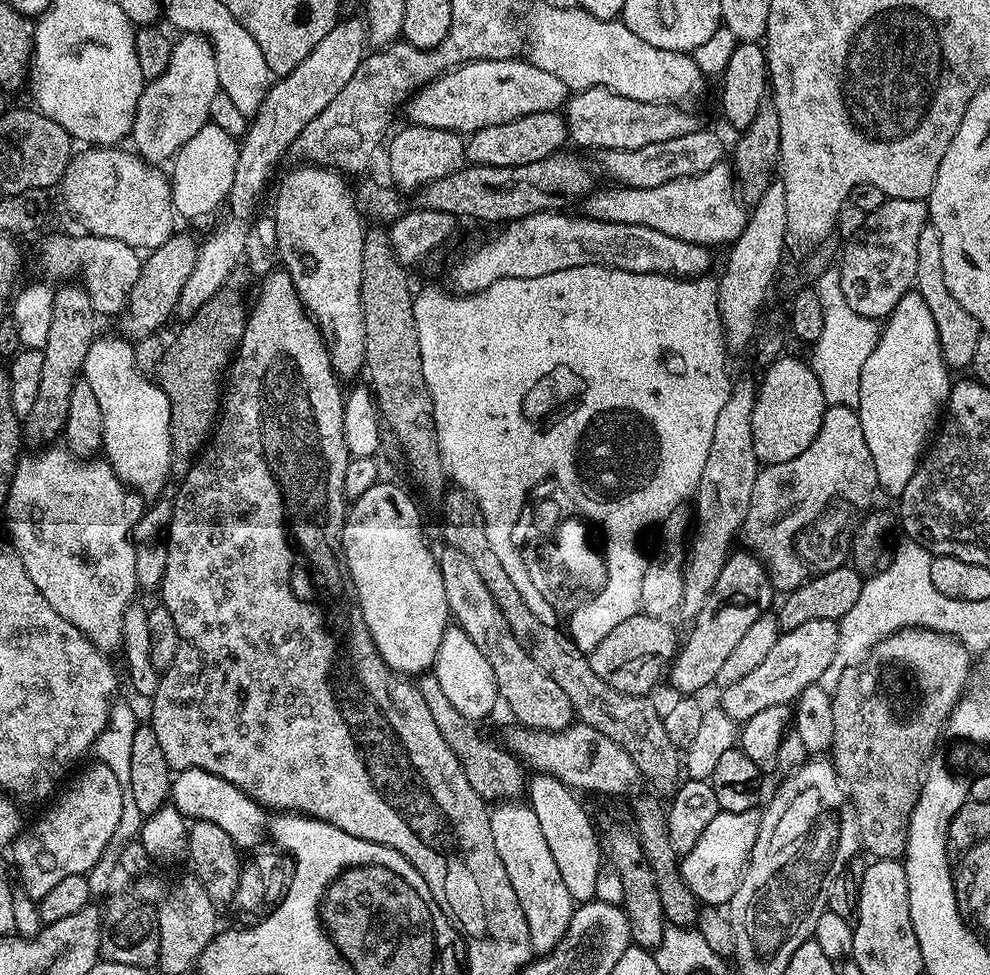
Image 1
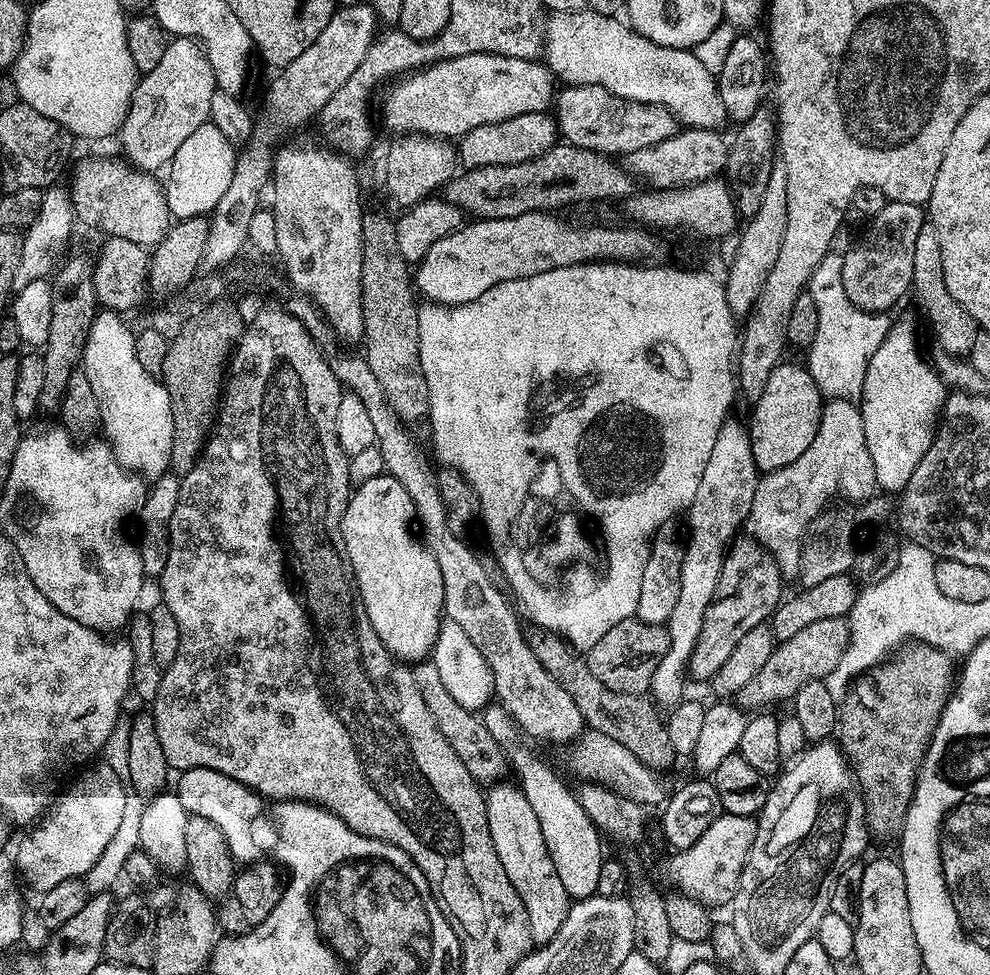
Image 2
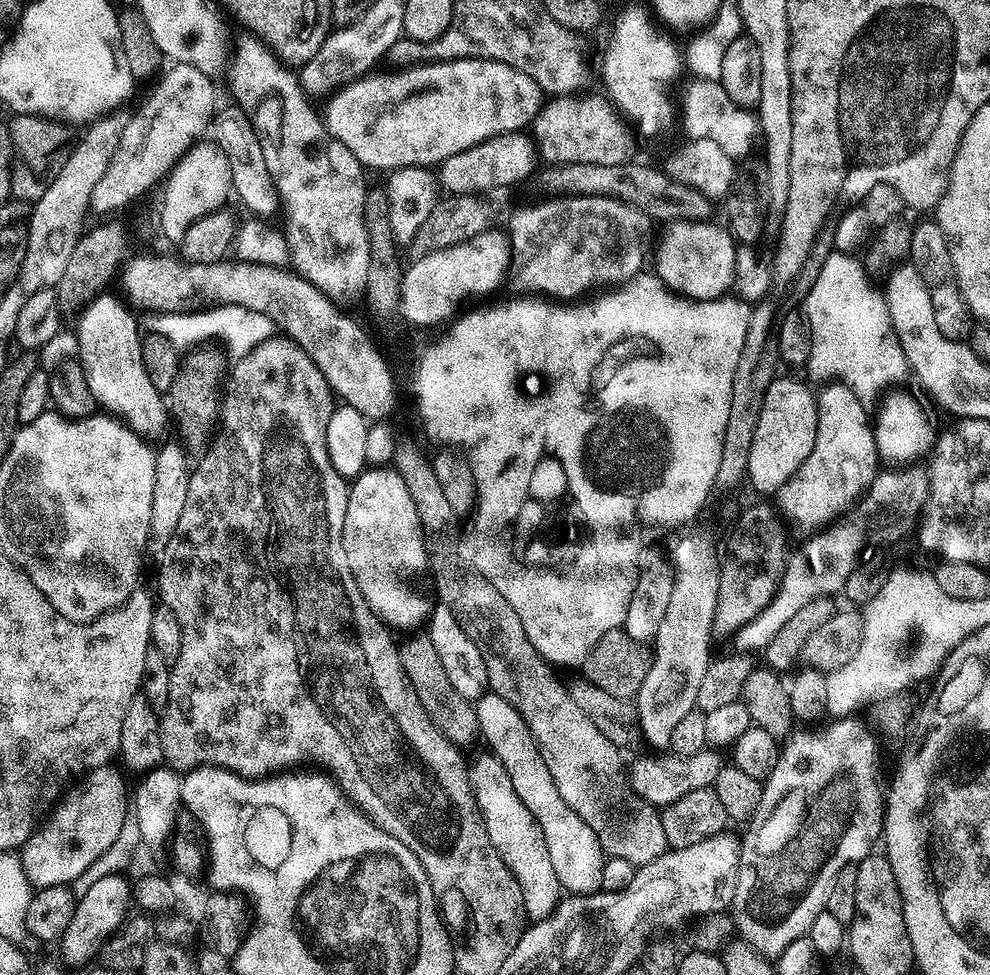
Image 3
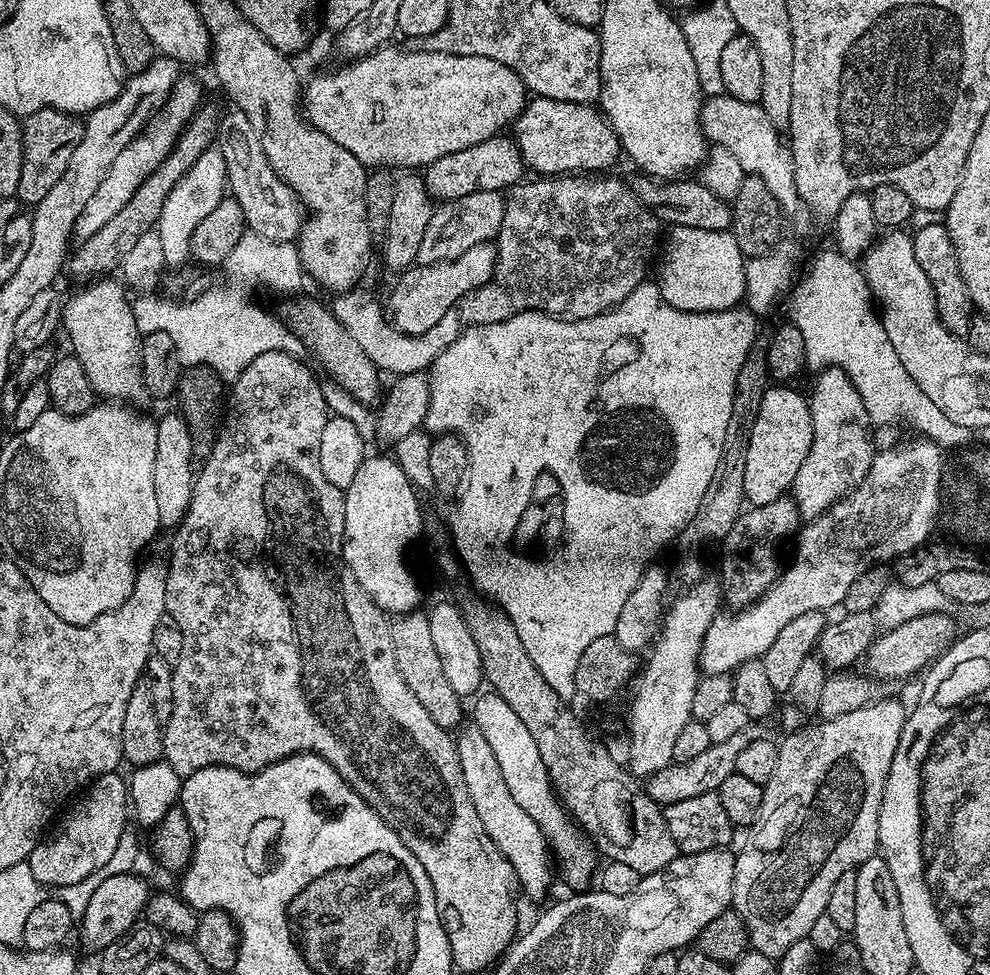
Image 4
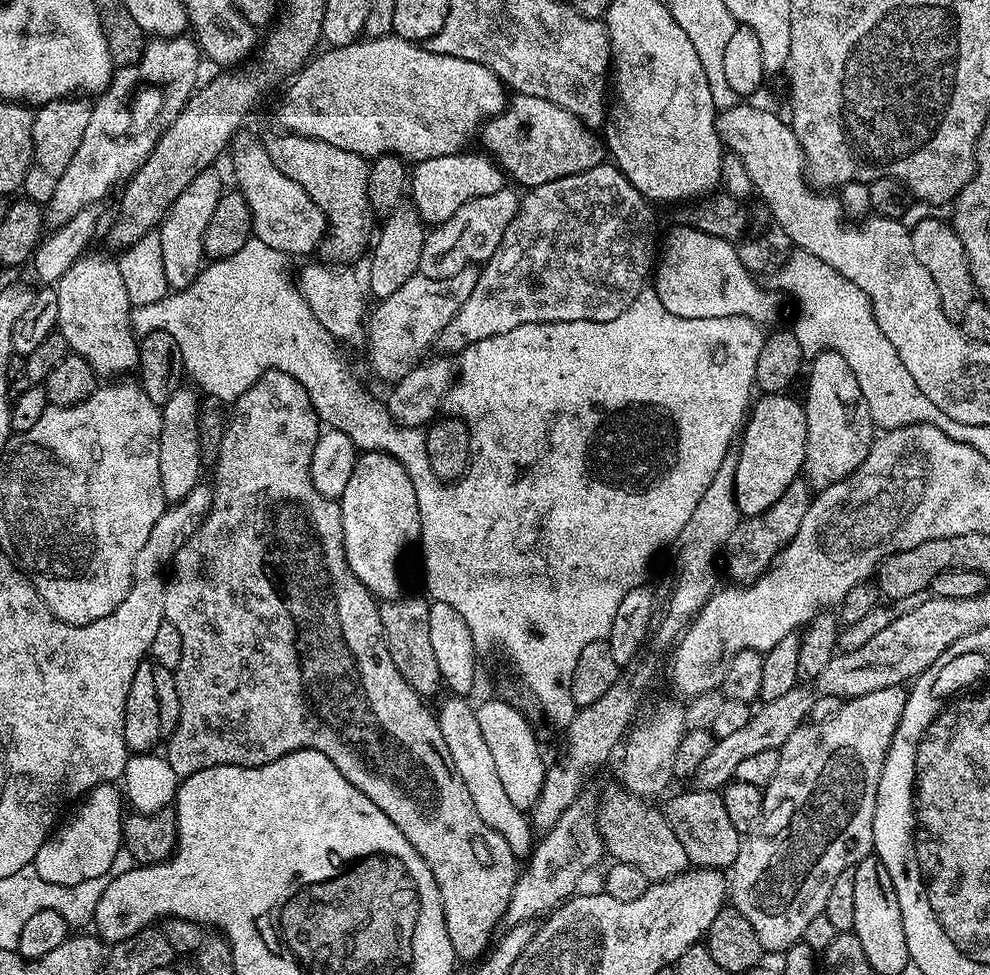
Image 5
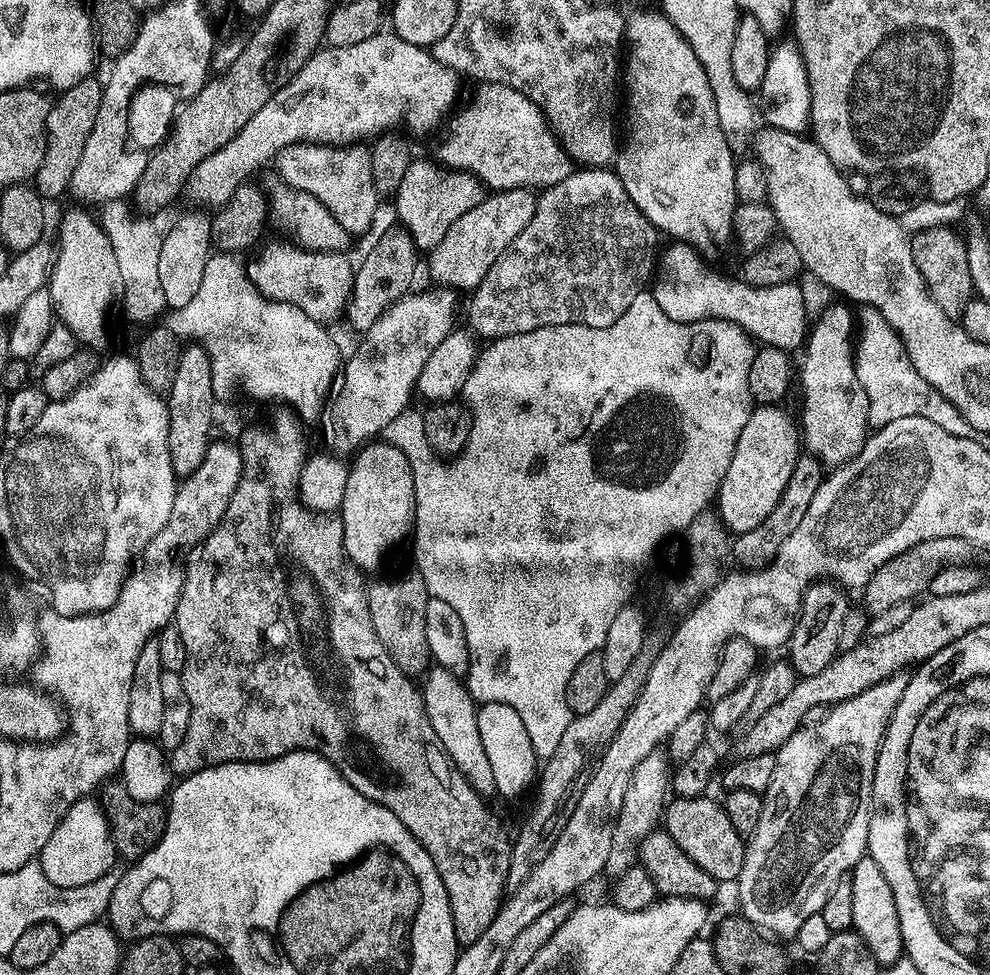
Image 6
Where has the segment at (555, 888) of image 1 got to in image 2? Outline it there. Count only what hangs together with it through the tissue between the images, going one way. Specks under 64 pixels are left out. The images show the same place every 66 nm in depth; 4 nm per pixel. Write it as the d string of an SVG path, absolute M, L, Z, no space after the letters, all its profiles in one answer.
M496 782L487 789L486 822L490 826L490 838L494 842L494 850L498 850L498 862L502 862L502 870L510 878L514 890L518 890L518 898L522 898L522 906L526 906L526 918L530 918L530 934L537 945L545 944L566 922L566 914L570 907L570 897L566 894L566 886L558 879L558 870L554 870L554 862L550 862L550 850L546 850L546 838L542 838L542 826L538 826L538 818L526 802L526 794L522 794L519 786L512 782Z

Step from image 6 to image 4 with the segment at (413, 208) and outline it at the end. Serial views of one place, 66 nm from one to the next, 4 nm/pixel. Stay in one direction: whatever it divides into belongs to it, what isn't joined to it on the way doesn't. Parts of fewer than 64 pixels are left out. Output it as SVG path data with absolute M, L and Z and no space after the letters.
M497 134L486 142L466 146L466 150L446 154L446 158L438 158L433 164L427 165L423 178L429 197L436 202L445 202L462 198L466 194L474 194L476 191L500 192L521 183L526 165L515 139L508 137L507 140L506 137L507 135Z

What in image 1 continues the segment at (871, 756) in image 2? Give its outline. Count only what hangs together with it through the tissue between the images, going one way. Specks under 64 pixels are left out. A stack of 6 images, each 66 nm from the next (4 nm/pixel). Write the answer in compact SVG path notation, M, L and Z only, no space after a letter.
M902 628L899 632L893 632L891 636L885 636L879 644L875 645L870 653L870 659L863 666L857 667L853 671L857 671L853 676L845 675L837 683L836 691L832 697L834 702L834 742L830 749L830 759L835 764L840 779L844 781L845 788L848 789L848 798L851 800L858 818L860 842L863 851L865 853L869 852L869 857L878 860L900 860L903 857L908 845L910 818L920 797L920 786L928 767L928 761L932 759L932 754L936 751L944 735L944 728L948 724L950 714L956 708L956 704L960 697L964 695L964 690L970 683L973 667L973 653L965 648L959 640L949 638L938 632L932 632L928 628Z

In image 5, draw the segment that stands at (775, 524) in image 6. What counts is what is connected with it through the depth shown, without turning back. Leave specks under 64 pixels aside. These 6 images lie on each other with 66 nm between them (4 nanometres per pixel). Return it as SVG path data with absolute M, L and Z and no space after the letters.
M798 478L786 486L786 494L782 494L774 506L762 510L762 514L757 516L741 519L734 534L730 534L722 553L723 559L728 559L728 572L736 579L733 581L737 585L755 584L757 578L772 567L785 546L794 538L798 526L802 526L802 518L806 518L806 510L812 505L813 495L807 479Z

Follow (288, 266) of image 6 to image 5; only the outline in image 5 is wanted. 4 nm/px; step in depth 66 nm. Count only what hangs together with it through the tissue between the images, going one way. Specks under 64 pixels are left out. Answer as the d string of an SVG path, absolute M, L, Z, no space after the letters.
M331 262L308 264L298 276L298 287L318 322L337 342L363 345L366 340L366 288L348 266L337 266Z

